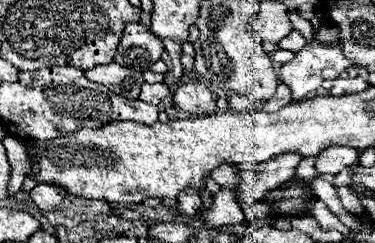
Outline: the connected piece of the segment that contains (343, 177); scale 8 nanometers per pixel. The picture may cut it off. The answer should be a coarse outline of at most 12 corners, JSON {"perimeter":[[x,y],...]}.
{"perimeter":[[358,164],[343,169],[335,175],[333,186],[336,190],[352,182],[350,176]]}

